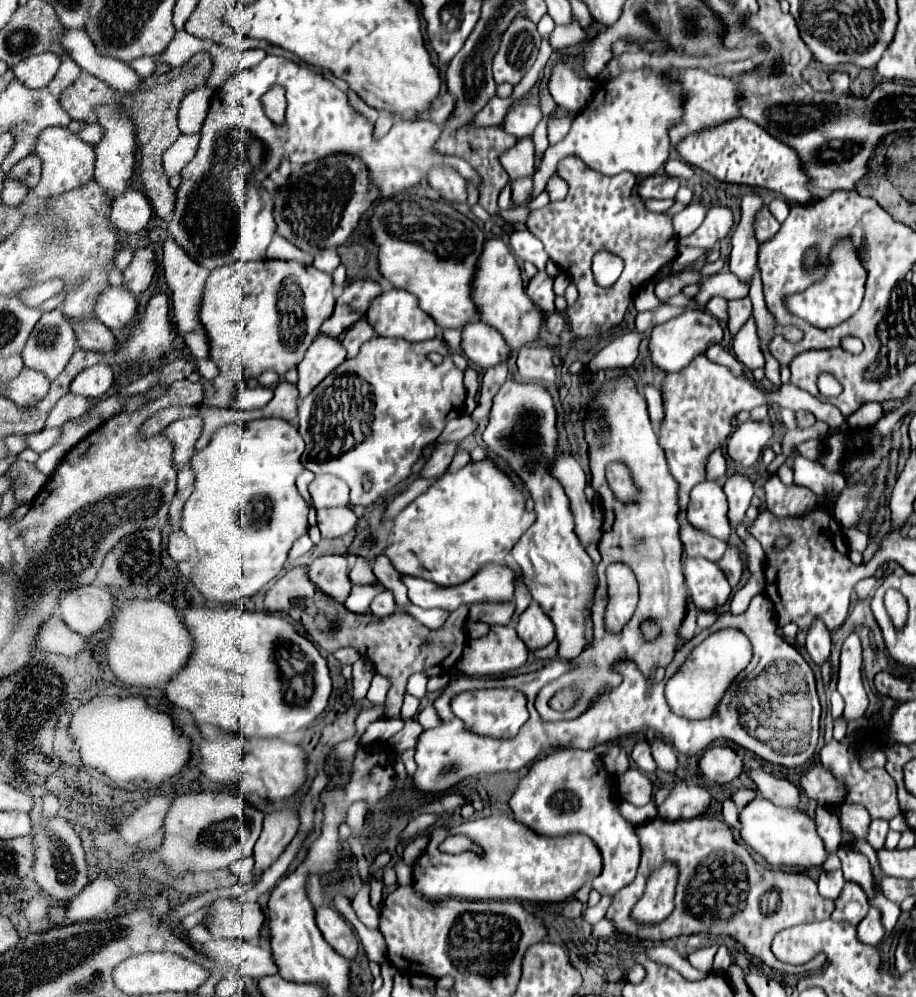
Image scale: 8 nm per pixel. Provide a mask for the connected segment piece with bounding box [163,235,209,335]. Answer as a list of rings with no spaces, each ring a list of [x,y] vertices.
[[[167,235],[163,243],[163,269],[165,269],[165,281],[171,289],[173,317],[175,317],[177,329],[181,335],[187,335],[189,331],[201,325],[199,323],[199,303],[201,303],[201,291],[203,291],[209,271],[205,267],[199,267],[191,257],[187,257],[187,253],[175,243],[175,239],[171,239],[171,235]]]

